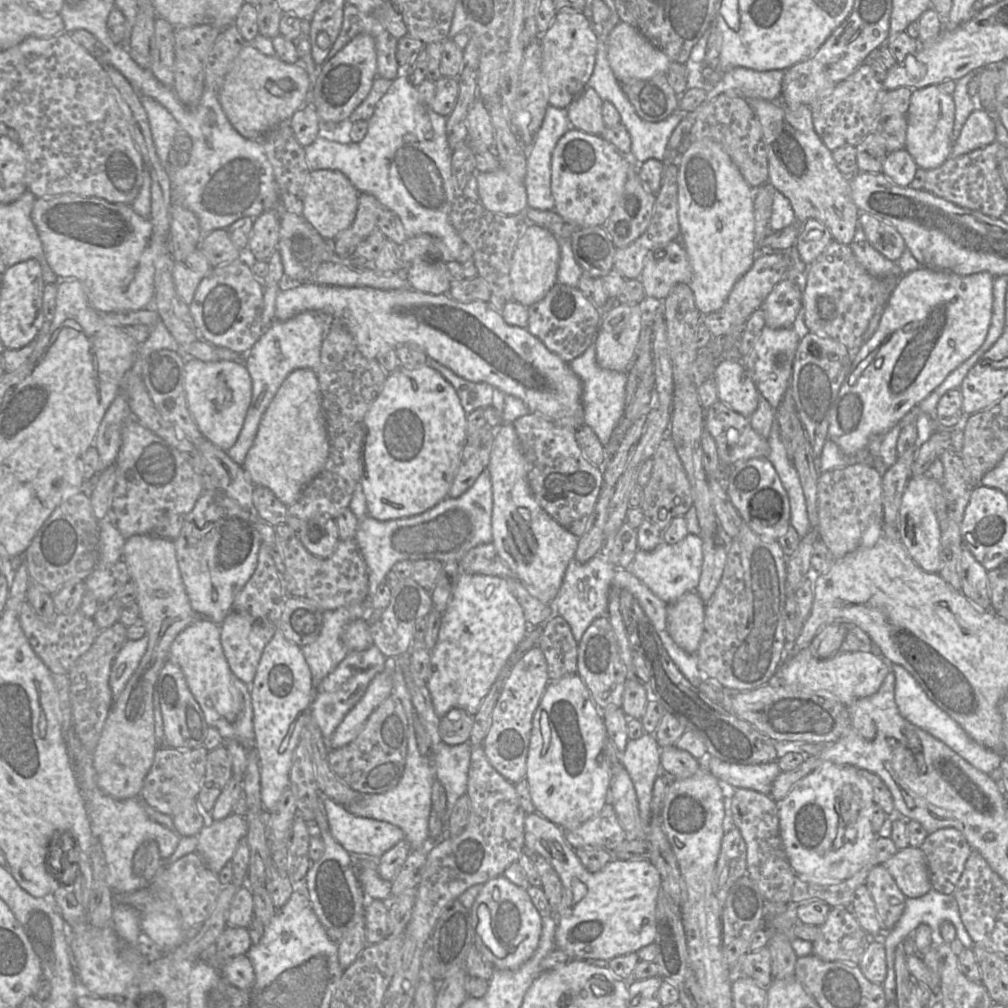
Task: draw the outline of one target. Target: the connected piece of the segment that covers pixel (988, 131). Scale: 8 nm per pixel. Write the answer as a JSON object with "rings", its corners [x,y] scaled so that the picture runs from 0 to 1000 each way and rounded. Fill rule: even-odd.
{"rings":[[[974,107],[967,108],[956,122],[950,138],[945,142],[943,156],[950,156],[988,140],[988,125],[983,114]]]}

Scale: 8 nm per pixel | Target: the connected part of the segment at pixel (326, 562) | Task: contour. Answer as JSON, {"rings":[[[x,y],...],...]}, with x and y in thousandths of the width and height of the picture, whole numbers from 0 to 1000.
{"rings":[[[285,520],[271,523],[275,543],[283,561],[281,573],[285,591],[306,594],[320,606],[357,599],[364,594],[365,564],[352,534],[344,537],[336,536],[327,553],[315,554],[301,542],[296,529]]]}

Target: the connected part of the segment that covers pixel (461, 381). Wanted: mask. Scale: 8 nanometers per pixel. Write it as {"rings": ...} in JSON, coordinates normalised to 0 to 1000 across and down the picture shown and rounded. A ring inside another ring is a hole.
{"rings":[[[427,354],[423,355],[422,362],[435,368],[450,384],[463,411],[475,404],[481,405],[488,401],[490,384],[486,381],[464,378]]]}

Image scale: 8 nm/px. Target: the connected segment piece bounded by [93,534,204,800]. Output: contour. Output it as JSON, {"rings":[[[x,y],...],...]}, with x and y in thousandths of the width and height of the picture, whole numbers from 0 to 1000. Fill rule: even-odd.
{"rings":[[[132,531],[124,537],[121,556],[126,562],[129,576],[134,579],[136,584],[135,598],[139,605],[139,612],[145,622],[147,640],[138,661],[126,677],[123,685],[113,693],[92,746],[92,761],[98,783],[103,788],[118,794],[139,791],[143,772],[152,757],[155,745],[155,732],[153,727],[151,688],[158,668],[168,654],[169,641],[176,630],[186,621],[196,613],[202,613],[198,612],[188,598],[177,564],[172,536],[150,531]]]}

